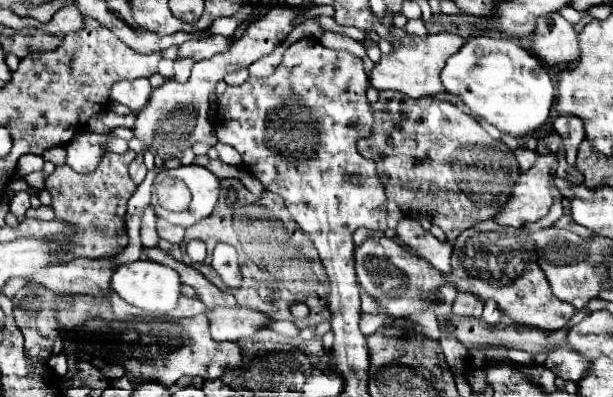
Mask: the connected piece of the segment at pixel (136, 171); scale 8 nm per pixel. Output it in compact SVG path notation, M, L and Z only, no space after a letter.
M138 153L136 159L134 159L134 163L130 165L130 177L132 177L132 181L134 181L136 185L140 185L140 183L144 181L144 163L142 163L142 153Z

